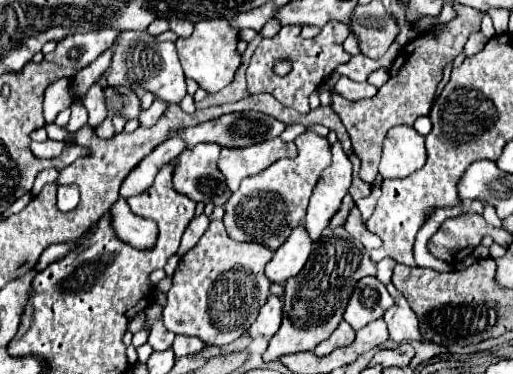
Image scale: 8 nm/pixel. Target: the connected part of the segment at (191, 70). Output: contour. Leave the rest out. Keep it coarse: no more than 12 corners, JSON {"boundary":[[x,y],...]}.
{"boundary":[[226,19],[178,39],[186,77],[216,93],[240,67],[238,31]]}

